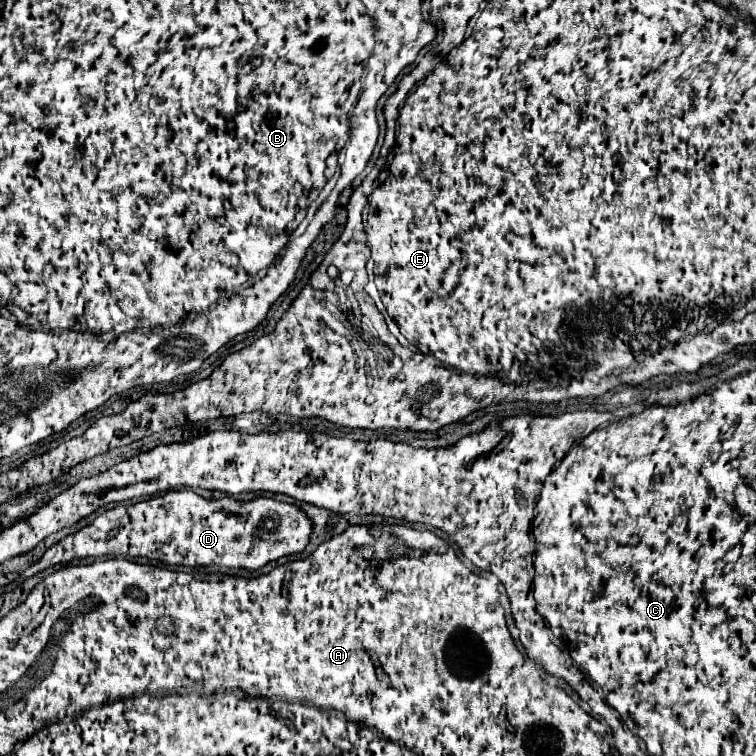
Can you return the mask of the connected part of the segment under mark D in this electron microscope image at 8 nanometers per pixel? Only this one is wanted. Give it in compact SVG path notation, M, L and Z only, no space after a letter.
M189 489L167 491L159 497L151 497L151 499L133 503L129 507L117 505L117 507L101 513L91 525L79 529L77 533L67 535L65 539L61 539L53 547L49 547L43 553L43 557L27 569L27 577L35 575L39 571L45 571L49 567L55 567L55 565L67 565L67 563L81 559L81 557L95 557L97 559L97 557L105 557L105 555L143 557L149 561L161 561L165 565L187 565L187 567L223 565L229 569L243 567L243 569L255 571L255 569L267 565L269 561L277 561L281 557L303 551L305 545L309 543L309 535L311 535L311 521L293 503L275 501L269 497L257 497L251 501L235 501L233 497L206 499L189 491Z

